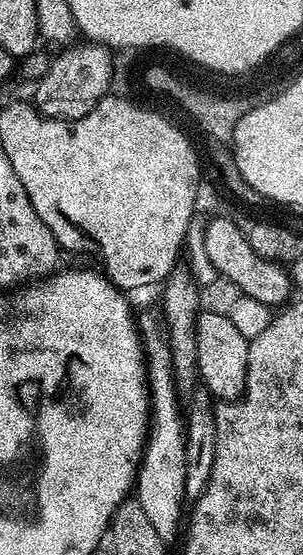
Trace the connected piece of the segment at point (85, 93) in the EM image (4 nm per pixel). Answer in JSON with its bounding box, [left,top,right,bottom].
[32,44,114,121]

